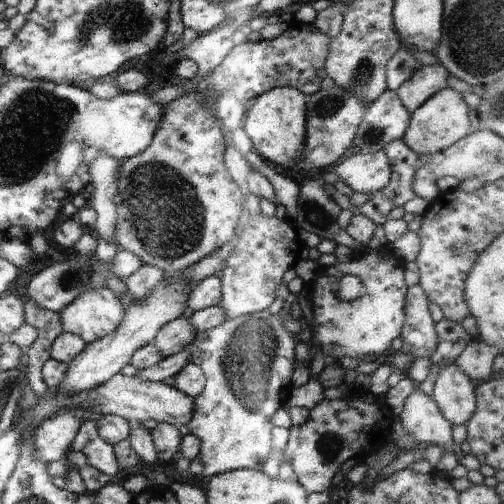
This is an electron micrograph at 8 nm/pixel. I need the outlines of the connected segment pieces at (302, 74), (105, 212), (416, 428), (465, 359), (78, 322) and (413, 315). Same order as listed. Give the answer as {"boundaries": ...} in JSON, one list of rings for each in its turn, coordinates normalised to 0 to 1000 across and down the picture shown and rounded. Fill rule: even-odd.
{"boundaries":[[[[577,46],[571,60],[544,79],[484,83],[464,91],[437,131],[421,143],[417,159],[433,187],[460,179],[490,208],[512,187],[520,188],[550,173],[575,171],[609,192],[637,179],[639,159],[649,153],[645,121],[651,117],[657,77],[619,48]]],[[[190,310],[179,321],[177,345],[181,373],[175,391],[187,395],[183,405],[194,433],[185,454],[194,460],[198,474],[226,478],[230,440],[236,433],[234,411],[226,407],[230,355],[234,355],[234,325],[238,321],[222,310]]],[[[831,768],[806,790],[792,829],[829,885],[865,881],[893,885],[901,895],[899,845],[881,831],[865,798]]],[[[937,671],[929,687],[905,710],[909,734],[917,734],[942,760],[968,756],[982,742],[976,730],[982,702],[954,671]]],[[[214,569],[210,571],[179,571],[167,575],[159,591],[153,591],[135,603],[123,619],[119,619],[119,635],[123,635],[123,657],[139,659],[139,663],[159,667],[169,683],[179,683],[214,667],[242,643],[248,623],[248,593],[232,591]]],[[[829,565],[808,571],[802,595],[802,647],[796,657],[802,698],[821,712],[853,710],[871,685],[861,647],[849,591],[841,587],[837,571]]]]}

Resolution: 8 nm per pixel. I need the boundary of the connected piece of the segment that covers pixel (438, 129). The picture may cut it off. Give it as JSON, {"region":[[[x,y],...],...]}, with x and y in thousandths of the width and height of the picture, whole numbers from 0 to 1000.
{"region":[[[893,173],[877,175],[815,226],[800,278],[831,310],[881,300],[881,294],[899,290],[937,258],[931,220],[917,185]]]}

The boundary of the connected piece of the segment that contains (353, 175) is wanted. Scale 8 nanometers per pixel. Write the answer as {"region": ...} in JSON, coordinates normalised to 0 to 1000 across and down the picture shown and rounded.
{"region":[[[760,298],[736,306],[702,306],[679,317],[663,341],[702,381],[740,387],[774,363],[776,327]]]}

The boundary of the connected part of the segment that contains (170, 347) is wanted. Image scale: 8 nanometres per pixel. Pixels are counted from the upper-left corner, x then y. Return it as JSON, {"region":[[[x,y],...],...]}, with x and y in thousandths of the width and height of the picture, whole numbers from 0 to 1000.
{"region":[[[355,629],[313,655],[304,683],[325,708],[369,694],[389,671],[389,651],[375,633]]]}

